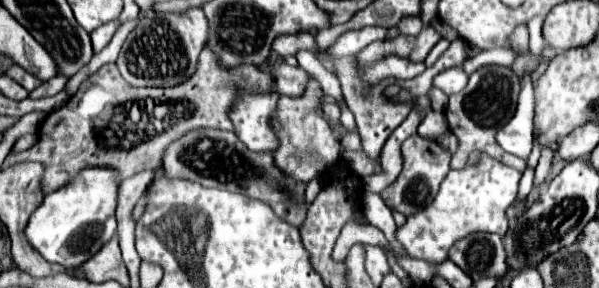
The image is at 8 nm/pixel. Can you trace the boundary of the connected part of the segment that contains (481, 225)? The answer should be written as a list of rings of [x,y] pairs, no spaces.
[[[480,154],[476,164],[448,172],[438,196],[424,210],[408,216],[406,222],[396,228],[396,240],[402,244],[410,258],[442,264],[448,260],[448,250],[452,244],[470,232],[496,232],[504,236],[508,230],[506,208],[518,196],[520,176],[522,174],[518,170],[504,166],[486,154]]]

